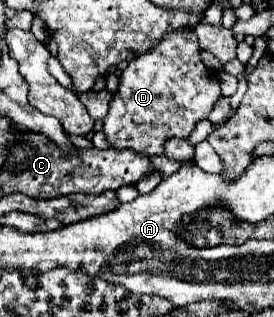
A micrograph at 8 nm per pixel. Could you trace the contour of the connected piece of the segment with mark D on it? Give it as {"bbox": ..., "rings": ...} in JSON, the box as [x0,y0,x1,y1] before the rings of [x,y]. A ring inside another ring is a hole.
{"bbox":[103,31,219,155],"rings":[[[173,31],[153,51],[133,59],[121,73],[103,125],[105,139],[115,149],[163,155],[165,143],[173,137],[187,139],[195,125],[207,119],[219,97],[219,75],[203,65],[195,33]]]}

